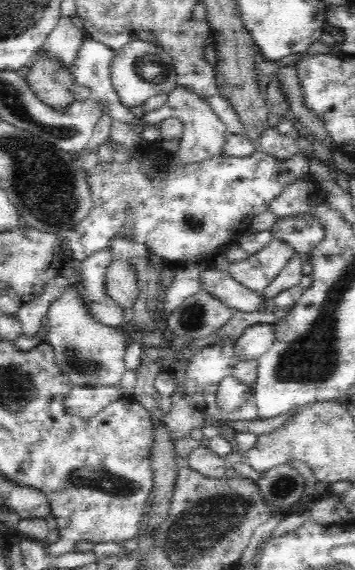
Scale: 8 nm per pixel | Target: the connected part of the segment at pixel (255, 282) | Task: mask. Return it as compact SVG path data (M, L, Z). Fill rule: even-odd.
M273 238L260 252L249 255L246 260L231 263L227 272L248 290L262 292L284 270L295 253L287 242Z

